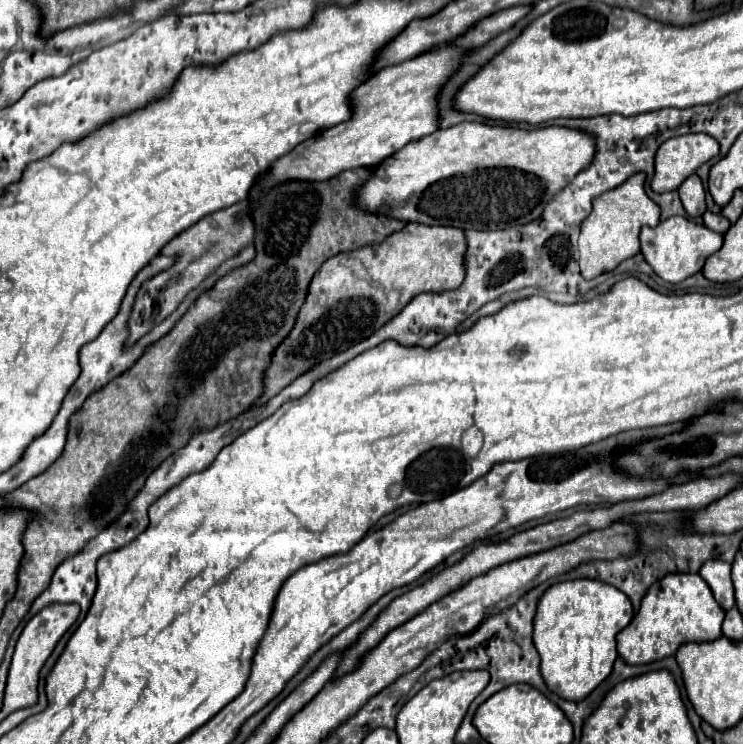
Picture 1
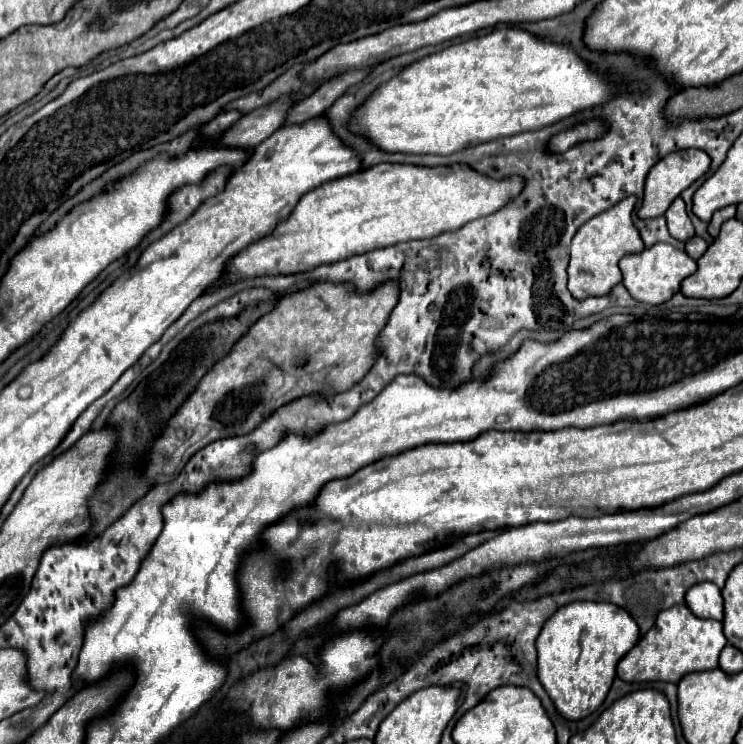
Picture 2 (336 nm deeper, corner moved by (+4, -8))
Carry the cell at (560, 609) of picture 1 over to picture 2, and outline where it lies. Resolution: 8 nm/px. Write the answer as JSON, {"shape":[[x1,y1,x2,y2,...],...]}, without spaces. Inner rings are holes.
{"shape":[[572,602,556,610,538,640,538,680,566,720,590,716,606,698,616,676,616,664,640,640,634,618,608,602]]}

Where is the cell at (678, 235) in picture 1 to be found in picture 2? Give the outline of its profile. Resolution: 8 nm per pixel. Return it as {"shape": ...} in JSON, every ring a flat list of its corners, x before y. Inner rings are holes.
{"shape":[[658,242,652,248,646,248,638,254,628,254,620,260,620,270,622,270,622,284,626,286,626,290,630,292,630,296,636,302,644,302,644,304,664,304,666,300,670,300,678,290,684,278,688,278,690,274,696,272,696,260,688,258,688,254,684,254,682,250]]}

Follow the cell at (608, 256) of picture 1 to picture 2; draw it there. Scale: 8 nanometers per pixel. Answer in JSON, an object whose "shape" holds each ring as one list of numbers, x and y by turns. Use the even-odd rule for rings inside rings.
{"shape":[[636,196,624,198,614,208,594,216,584,226,580,226,580,230,572,238,568,290,576,300,582,300,584,296,606,296,622,280,622,274,618,268,620,258,626,254,636,254,644,250,644,242,632,224,634,204,636,204]]}

